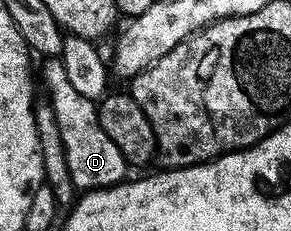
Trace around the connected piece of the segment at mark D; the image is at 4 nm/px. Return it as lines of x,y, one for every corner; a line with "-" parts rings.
51,57
46,60
43,67
43,83
47,86
47,95
51,98
51,111
55,114
55,123
59,126
59,139
63,142
63,159
67,162
67,171
71,179
82,189
102,189
104,187
118,187
120,183
128,178
127,167
129,160
123,156
121,149
109,141
109,133
101,129
99,124
99,109
96,100
89,97
81,97
69,77
65,77
65,65
58,58

